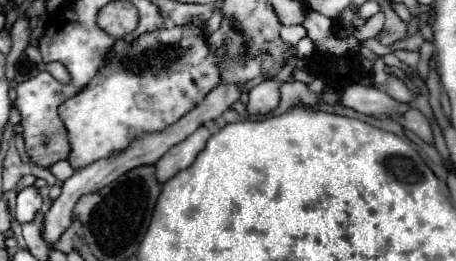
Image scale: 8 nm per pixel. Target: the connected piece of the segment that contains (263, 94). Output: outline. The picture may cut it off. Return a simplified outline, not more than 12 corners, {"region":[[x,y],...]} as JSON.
{"region":[[291,58],[275,78],[251,88],[249,116],[271,114],[279,106],[279,84],[307,60]]}

